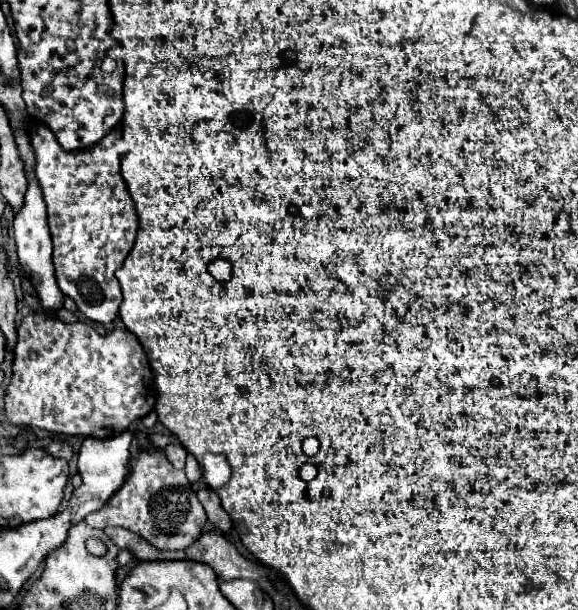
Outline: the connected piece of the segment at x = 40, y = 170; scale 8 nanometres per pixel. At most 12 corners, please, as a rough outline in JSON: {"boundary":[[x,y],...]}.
{"boundary":[[121,126],[65,152],[31,132],[59,288],[117,316],[139,218]]}

